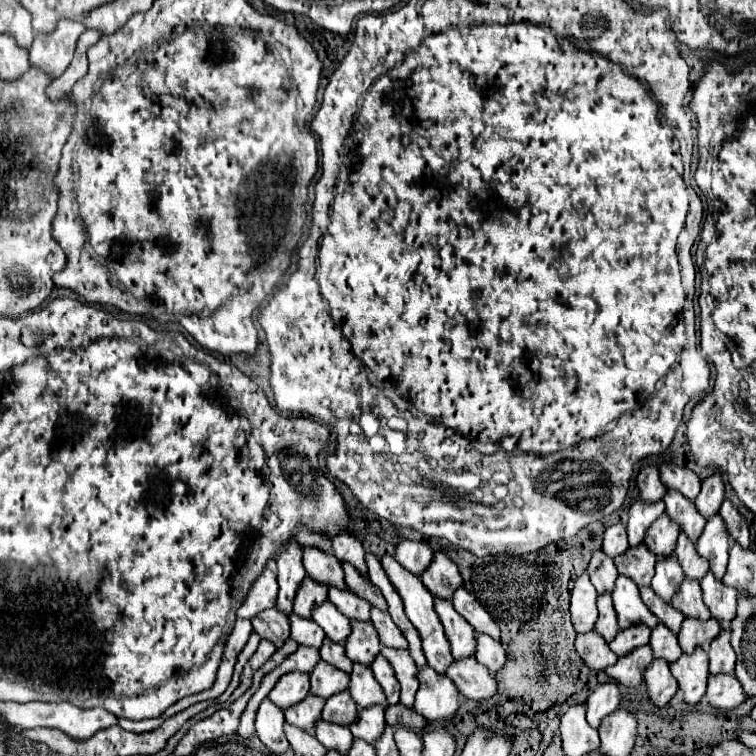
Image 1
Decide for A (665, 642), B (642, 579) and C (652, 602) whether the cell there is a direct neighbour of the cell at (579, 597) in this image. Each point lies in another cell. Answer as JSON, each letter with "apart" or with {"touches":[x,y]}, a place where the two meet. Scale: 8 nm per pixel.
{"A":"apart","B":"apart","C":"apart"}

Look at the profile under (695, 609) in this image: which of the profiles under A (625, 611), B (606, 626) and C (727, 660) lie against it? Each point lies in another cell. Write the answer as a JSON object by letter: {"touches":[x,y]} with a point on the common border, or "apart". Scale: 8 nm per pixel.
{"A":"apart","B":"apart","C":"apart"}

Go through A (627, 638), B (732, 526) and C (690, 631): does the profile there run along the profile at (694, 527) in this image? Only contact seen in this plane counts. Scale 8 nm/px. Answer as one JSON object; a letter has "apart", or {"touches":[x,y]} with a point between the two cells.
{"A":"apart","B":"apart","C":"apart"}

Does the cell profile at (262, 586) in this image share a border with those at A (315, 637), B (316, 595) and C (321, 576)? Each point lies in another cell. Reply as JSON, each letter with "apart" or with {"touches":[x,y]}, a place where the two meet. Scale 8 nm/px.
{"A":"apart","B":"apart","C":"apart"}

